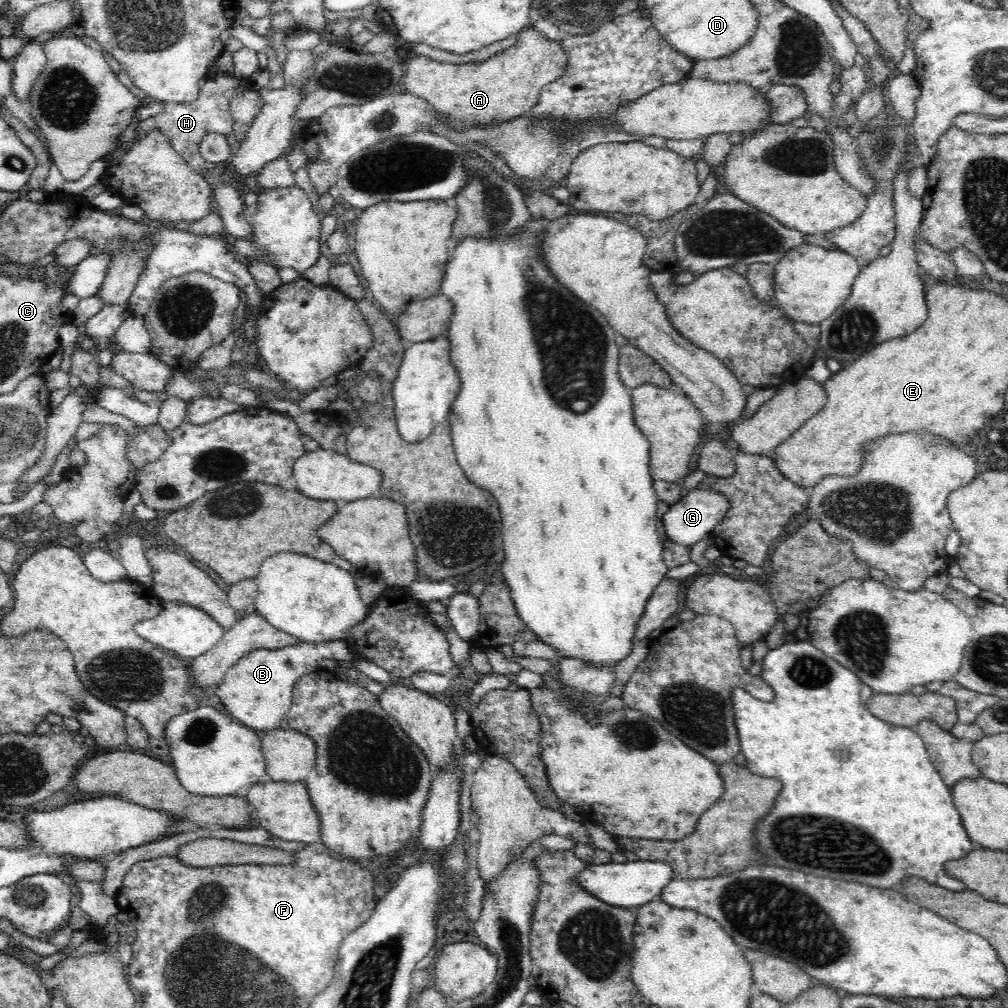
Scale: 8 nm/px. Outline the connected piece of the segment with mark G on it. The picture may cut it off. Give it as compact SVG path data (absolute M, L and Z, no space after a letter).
M697 487L690 490L685 497L670 506L663 515L662 522L667 538L676 544L694 546L702 538L707 538L711 535L714 527L724 518L730 505L725 494Z

